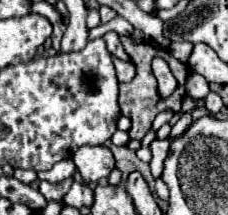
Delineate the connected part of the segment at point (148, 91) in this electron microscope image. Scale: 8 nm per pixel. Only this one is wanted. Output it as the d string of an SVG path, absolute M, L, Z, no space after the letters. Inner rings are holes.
M123 37L123 47L127 49L127 53L131 55L135 67L137 67L137 75L131 83L121 83L121 91L119 91L119 107L121 107L121 115L127 115L131 121L133 121L133 129L129 129L129 137L131 139L143 139L145 133L151 129L151 123L153 119L157 117L157 113L165 111L165 109L173 109L175 113L181 109L181 101L185 97L185 81L187 81L187 75L189 75L189 69L185 63L177 61L167 49L157 49L153 47L151 43L133 43L131 37ZM153 57L163 57L169 67L171 67L171 73L175 75L177 79L177 89L167 97L167 99L161 99L159 97L159 91L157 91L157 79L155 75L151 73L151 61Z

